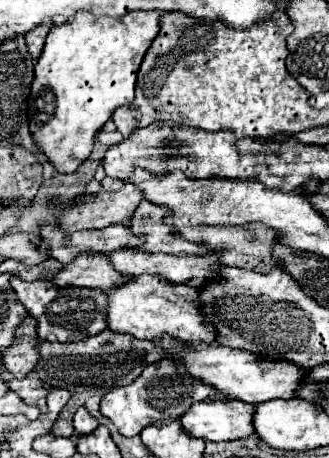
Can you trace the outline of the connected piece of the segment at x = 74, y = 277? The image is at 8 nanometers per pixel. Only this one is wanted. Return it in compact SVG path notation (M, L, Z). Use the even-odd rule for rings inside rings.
M84 252L72 264L68 264L60 274L56 274L54 284L58 286L86 286L86 288L110 288L110 284L118 284L124 274L116 272L110 266L108 256Z

